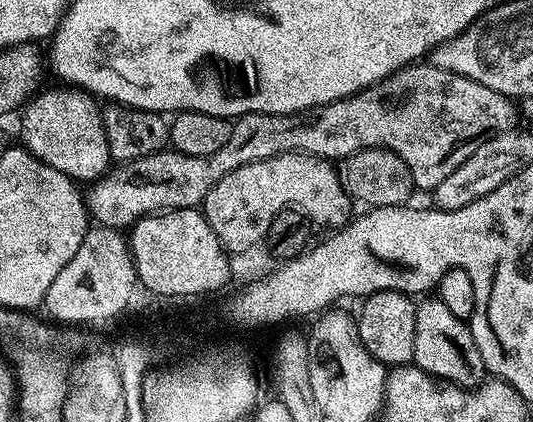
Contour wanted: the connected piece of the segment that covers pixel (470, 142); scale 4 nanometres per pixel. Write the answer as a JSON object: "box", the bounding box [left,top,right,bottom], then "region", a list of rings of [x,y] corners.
{"box":[85,65,517,229],"region":[[[423,65],[402,67],[400,71],[386,75],[381,82],[374,83],[364,91],[327,103],[324,107],[312,107],[309,111],[297,111],[293,115],[270,115],[258,111],[238,116],[231,123],[229,141],[225,141],[225,145],[221,145],[221,149],[217,149],[217,153],[213,153],[207,159],[186,155],[174,149],[164,149],[140,159],[120,162],[104,171],[88,186],[91,188],[86,188],[85,206],[90,218],[104,227],[127,229],[146,215],[173,211],[177,207],[198,208],[209,189],[213,189],[213,185],[217,185],[221,177],[233,173],[233,169],[241,169],[241,165],[281,155],[285,151],[298,151],[307,155],[318,155],[323,159],[343,161],[354,151],[363,151],[367,147],[384,147],[397,153],[401,161],[409,165],[409,173],[416,188],[420,192],[430,193],[482,143],[497,137],[503,131],[516,130],[517,107],[508,96],[497,93],[469,77],[461,77],[452,71],[430,65],[419,66]]]}

